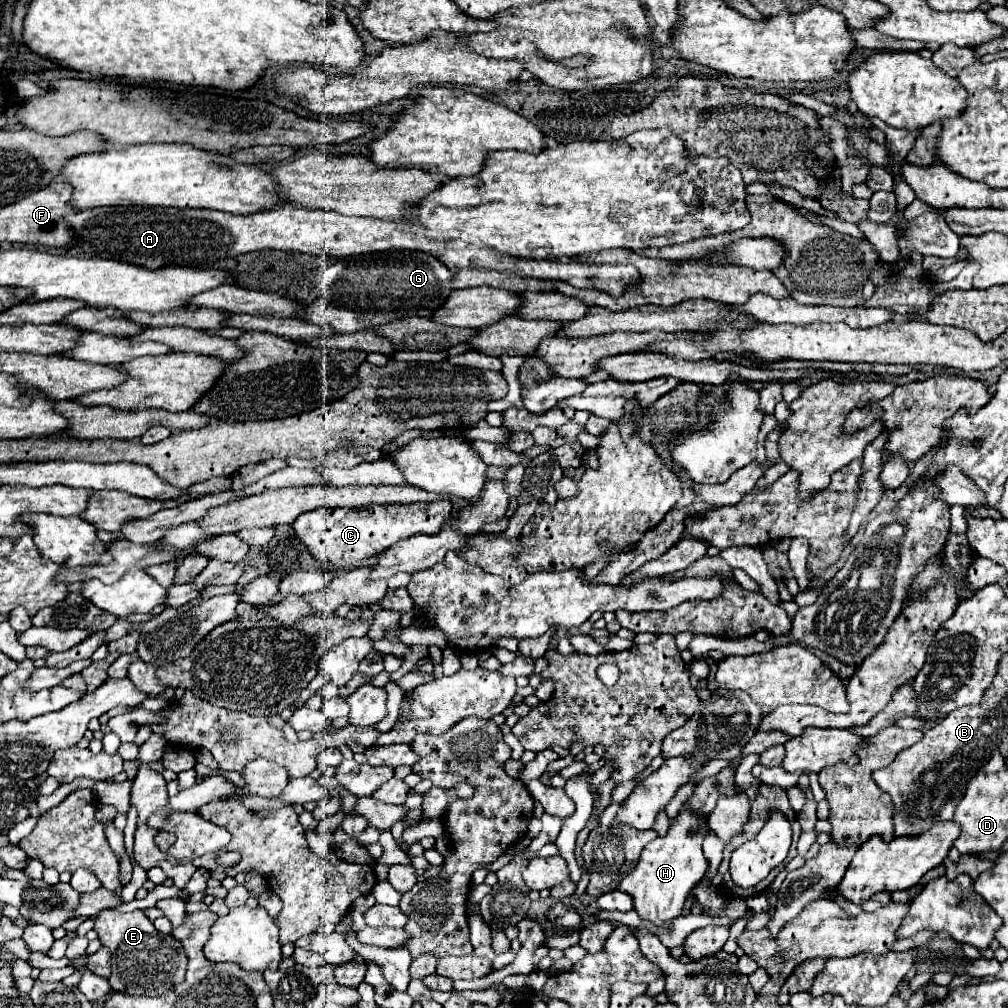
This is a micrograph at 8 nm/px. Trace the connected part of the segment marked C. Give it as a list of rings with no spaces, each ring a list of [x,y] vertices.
[[[448,499],[444,501],[434,501],[434,503],[414,503],[414,505],[374,505],[368,509],[312,509],[302,513],[294,521],[294,531],[298,539],[304,541],[308,551],[324,565],[332,565],[334,569],[354,569],[358,567],[364,559],[370,559],[372,555],[384,551],[386,547],[394,545],[396,541],[408,539],[412,535],[424,533],[424,535],[434,535],[434,531],[440,531],[440,527],[452,517],[452,503]]]

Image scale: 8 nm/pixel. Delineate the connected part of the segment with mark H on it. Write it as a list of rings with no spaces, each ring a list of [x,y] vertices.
[[[682,805],[678,815],[670,821],[668,833],[650,841],[644,847],[638,865],[618,885],[620,891],[632,895],[634,909],[640,919],[652,921],[656,927],[660,927],[668,925],[674,917],[682,913],[688,891],[704,877],[708,869],[708,859],[702,851],[702,843],[708,831],[708,815],[702,815],[688,805]]]

